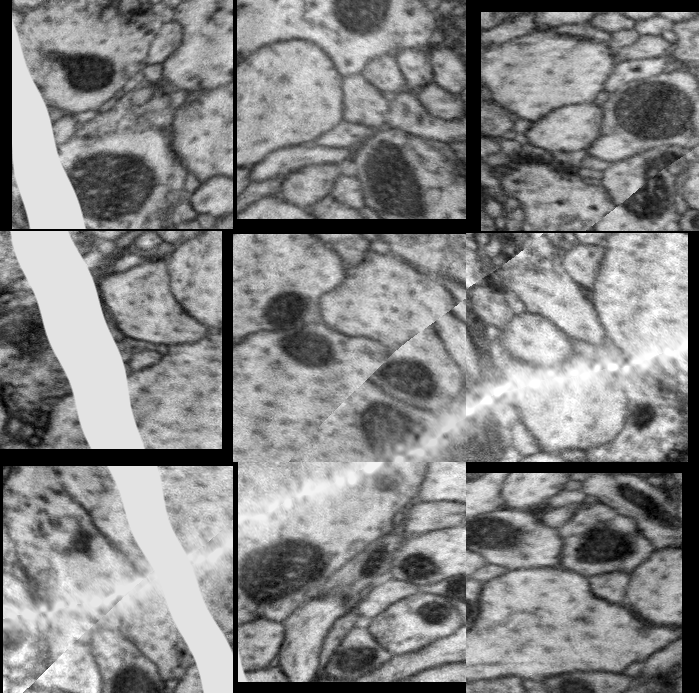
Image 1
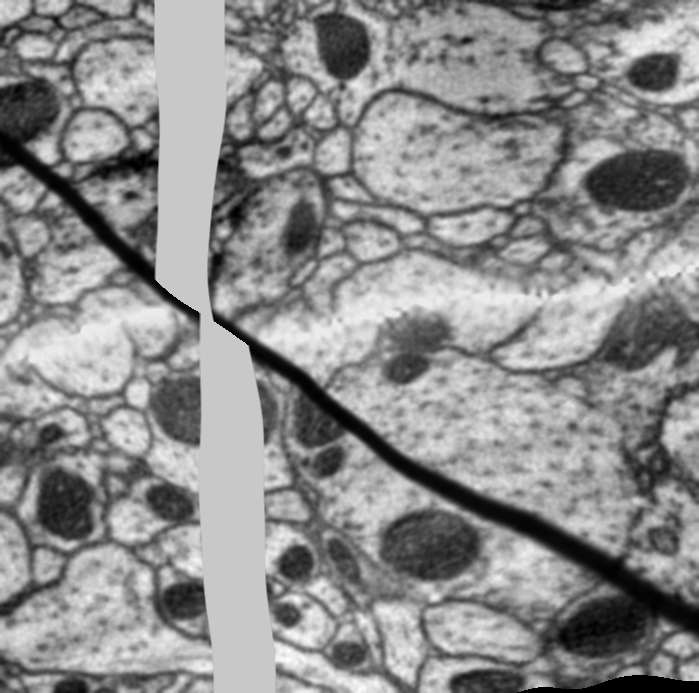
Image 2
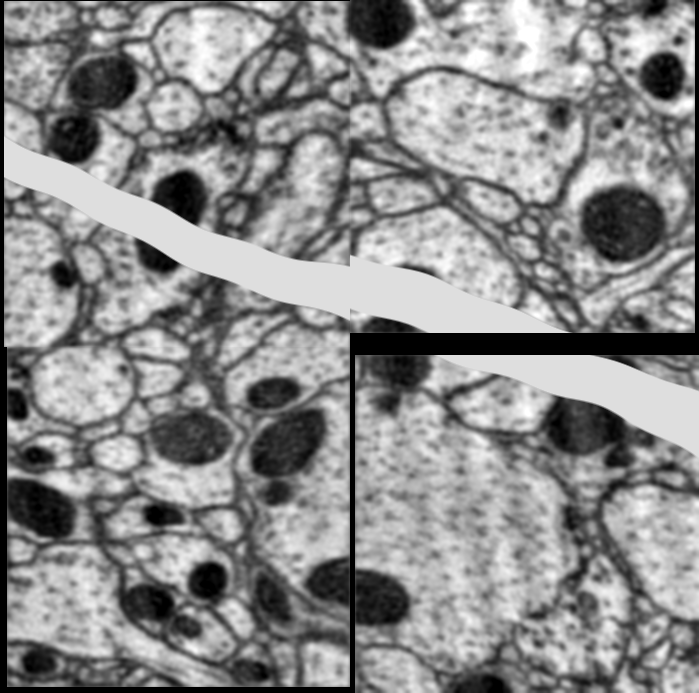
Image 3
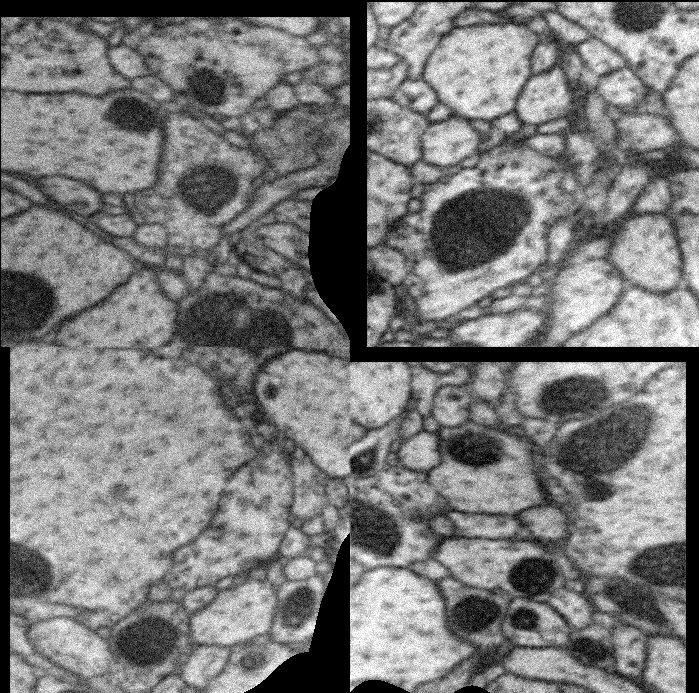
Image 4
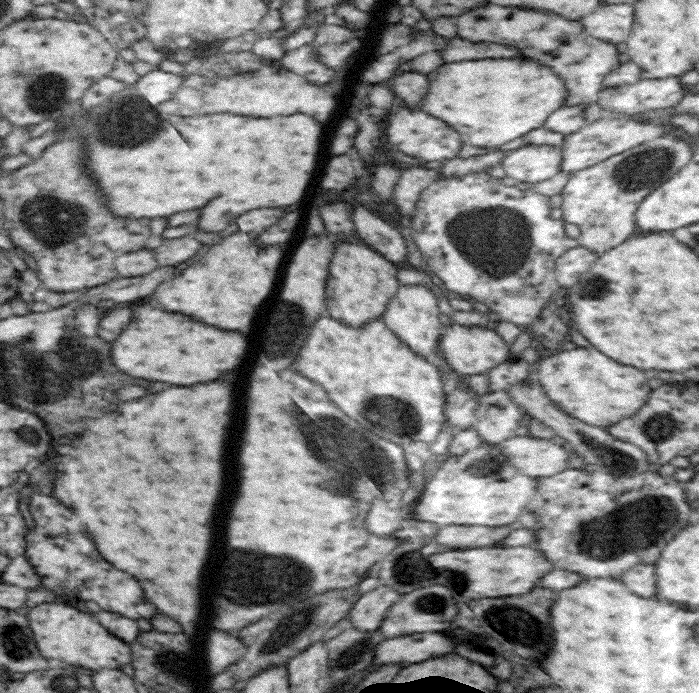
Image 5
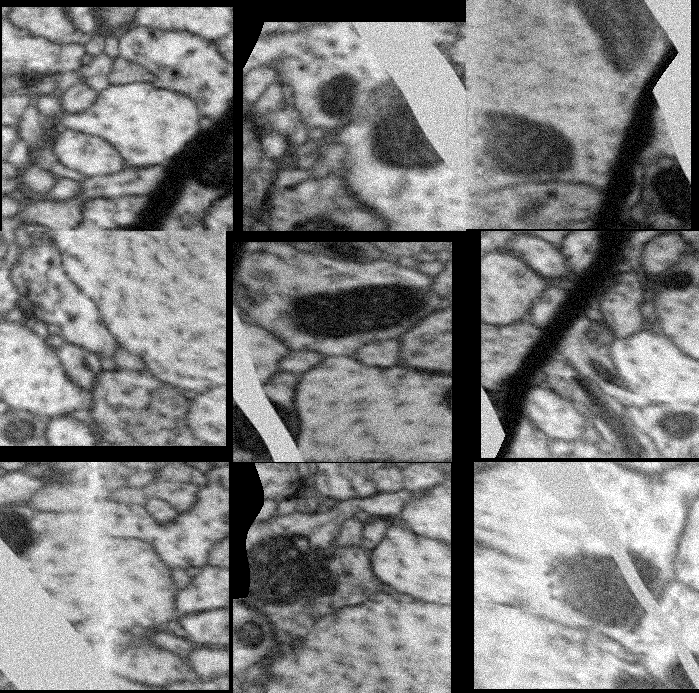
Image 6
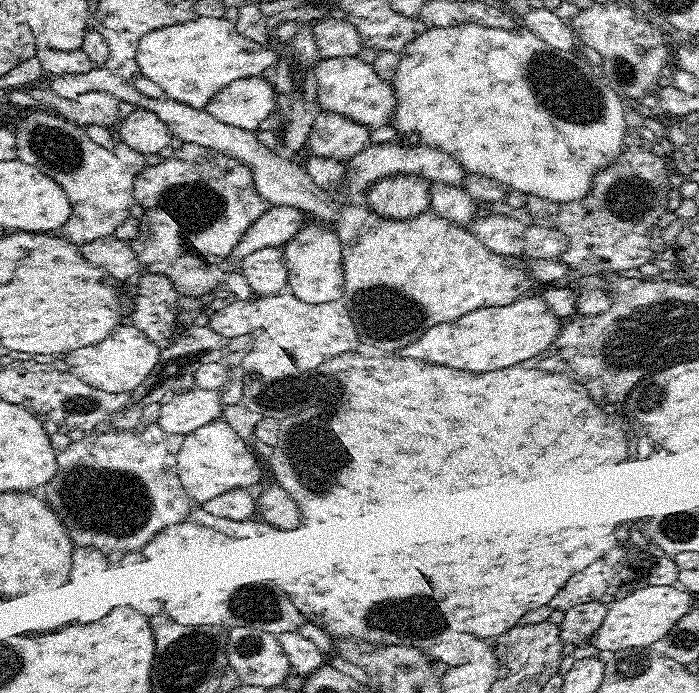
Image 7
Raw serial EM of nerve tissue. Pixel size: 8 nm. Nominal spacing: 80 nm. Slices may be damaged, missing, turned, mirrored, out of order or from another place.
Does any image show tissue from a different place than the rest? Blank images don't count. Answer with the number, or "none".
none

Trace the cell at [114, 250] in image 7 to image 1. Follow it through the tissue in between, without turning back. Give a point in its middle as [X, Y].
[580, 264]

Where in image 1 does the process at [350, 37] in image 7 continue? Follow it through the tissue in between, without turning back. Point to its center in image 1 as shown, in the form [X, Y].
[414, 68]

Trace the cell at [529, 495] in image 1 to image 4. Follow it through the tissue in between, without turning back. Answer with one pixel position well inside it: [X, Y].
[421, 453]

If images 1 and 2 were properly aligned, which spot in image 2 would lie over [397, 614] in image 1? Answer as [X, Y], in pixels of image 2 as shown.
[318, 612]

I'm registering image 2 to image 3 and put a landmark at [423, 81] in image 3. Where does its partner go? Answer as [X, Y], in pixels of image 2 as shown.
[381, 106]

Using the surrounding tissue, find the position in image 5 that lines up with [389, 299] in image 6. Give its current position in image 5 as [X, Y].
[647, 512]

